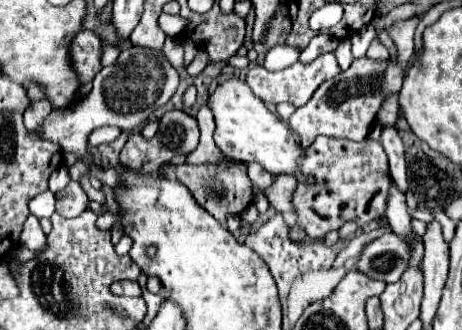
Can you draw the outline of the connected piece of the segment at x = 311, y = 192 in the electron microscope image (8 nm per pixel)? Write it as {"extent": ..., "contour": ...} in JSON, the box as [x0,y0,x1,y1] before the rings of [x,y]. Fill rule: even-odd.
{"extent":[293,135,391,239],"contour":[[[319,135],[297,161],[303,179],[297,181],[293,193],[295,223],[293,227],[303,229],[311,239],[323,239],[329,231],[341,229],[347,221],[355,221],[361,229],[371,221],[377,221],[387,211],[387,197],[391,187],[389,159],[383,145],[371,137],[365,141],[337,139]],[[307,177],[313,181],[309,183]]]}

